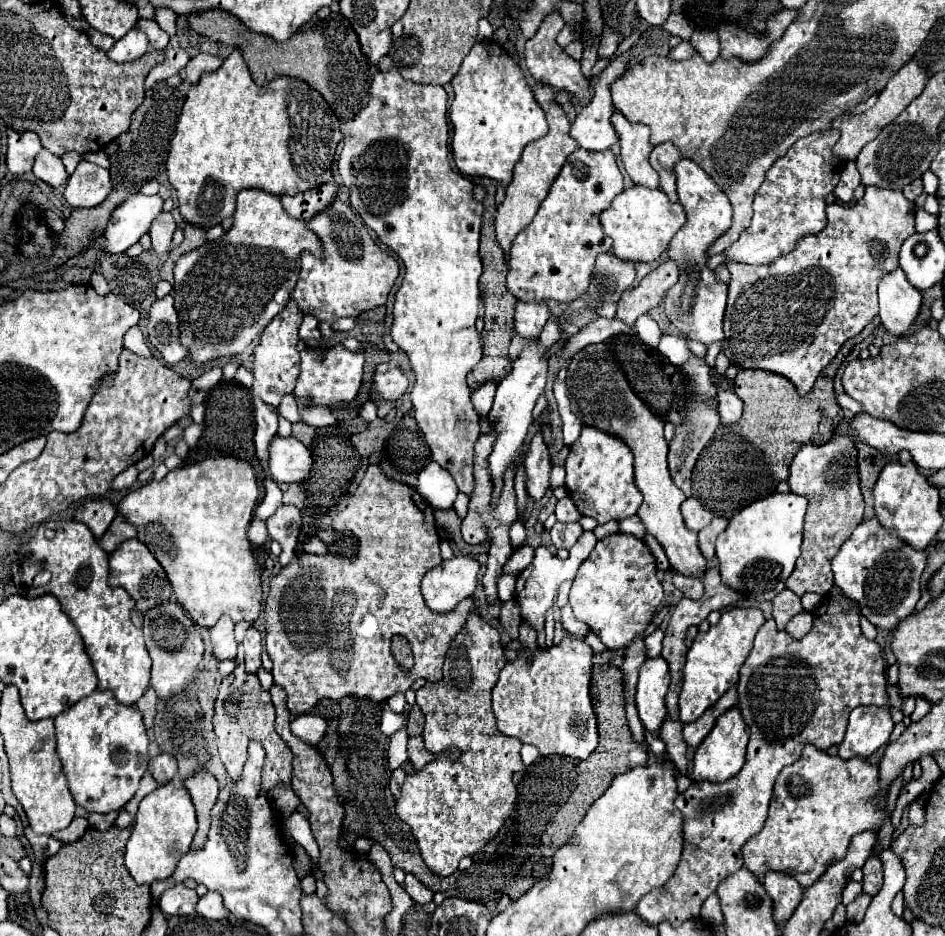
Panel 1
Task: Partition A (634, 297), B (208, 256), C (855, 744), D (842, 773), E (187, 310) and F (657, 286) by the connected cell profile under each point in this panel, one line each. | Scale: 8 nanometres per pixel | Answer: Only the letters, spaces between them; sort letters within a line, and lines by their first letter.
A F
B E
C
D

